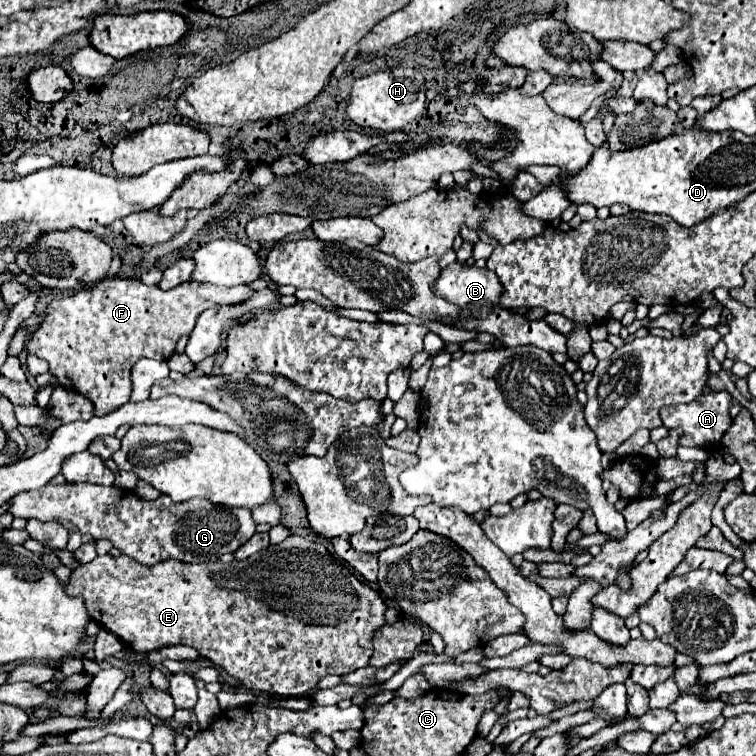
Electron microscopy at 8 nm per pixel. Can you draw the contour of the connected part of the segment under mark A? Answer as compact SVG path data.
M707 392L697 396L697 400L687 402L687 404L677 404L677 406L665 406L661 408L661 422L665 428L681 428L683 436L679 438L679 446L699 446L699 448L715 448L721 436L729 430L731 426L731 416L729 416L729 404L731 404L731 394L729 392Z

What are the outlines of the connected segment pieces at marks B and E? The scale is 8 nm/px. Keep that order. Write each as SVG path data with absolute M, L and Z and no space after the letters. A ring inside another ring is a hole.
M453 262L453 264L445 266L441 270L439 278L433 282L433 292L451 304L457 304L461 310L459 318L453 318L453 316L441 318L443 324L493 334L503 346L509 346L509 348L515 348L521 344L531 344L531 346L543 348L547 352L567 352L567 346L565 346L567 336L553 330L545 320L529 320L523 314L515 314L507 308L501 308L499 290L503 290L503 286L497 280L497 274L493 274L491 270L485 270L485 268L467 266L463 262Z
M289 536L285 542L271 544L267 550L261 550L247 560L233 560L229 564L223 564L221 560L203 562L203 564L185 564L181 560L163 560L155 566L143 566L125 554L121 554L117 558L111 554L105 554L105 556L97 556L89 564L77 566L71 572L69 582L65 584L65 592L69 596L83 596L89 618L99 622L105 630L117 634L135 652L153 652L153 650L159 650L165 646L177 646L177 644L191 646L201 656L209 658L213 664L221 666L229 676L235 676L245 688L249 688L253 692L257 690L257 692L265 692L271 696L279 696L279 698L309 696L309 692L317 690L317 682L323 676L327 676L327 674L343 676L343 674L349 674L357 668L367 666L369 658L373 654L373 644L371 644L373 632L377 628L381 628L381 624L385 624L385 602L381 600L381 596L369 584L365 584L353 572L353 568L349 568L349 564L345 564L341 558L333 556L321 542L311 542L311 540L301 538L301 536Z

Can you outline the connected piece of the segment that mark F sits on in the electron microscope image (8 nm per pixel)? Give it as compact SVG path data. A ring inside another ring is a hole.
M115 278L103 280L91 288L85 288L73 296L53 300L47 306L39 330L27 344L27 352L49 362L49 372L57 378L63 388L77 390L87 396L95 406L95 416L105 416L115 408L129 402L131 396L131 368L141 358L167 360L177 340L183 334L191 334L197 316L211 306L225 306L247 300L253 294L249 286L213 286L203 282L185 282L171 290L161 290L157 286L147 286L139 278Z

